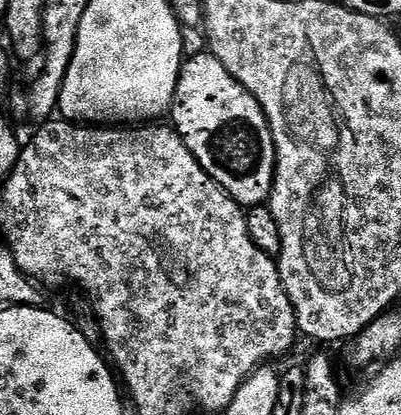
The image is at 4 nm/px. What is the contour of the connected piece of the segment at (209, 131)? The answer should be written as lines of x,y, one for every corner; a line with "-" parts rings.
205,50
196,56
184,59
183,70
177,82
175,97
169,113
170,123
179,137
189,146
193,158
219,185
237,201
240,206
247,204
266,205
271,198
271,186
275,181
275,143
269,122
253,94
221,66
217,57

